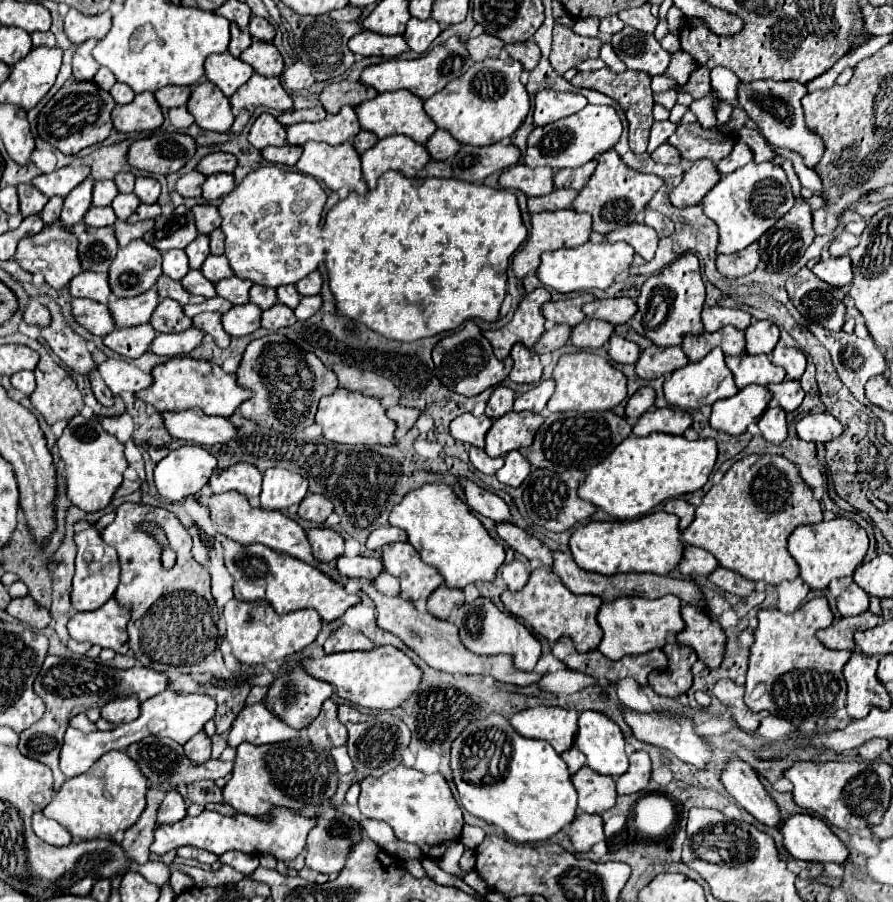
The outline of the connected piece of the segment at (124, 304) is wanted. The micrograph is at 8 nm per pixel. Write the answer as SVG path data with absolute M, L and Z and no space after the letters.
M155 288L143 292L141 296L133 298L115 298L109 302L109 310L113 314L113 320L117 328L129 328L139 326L151 320L151 312L155 312L159 304L159 296Z

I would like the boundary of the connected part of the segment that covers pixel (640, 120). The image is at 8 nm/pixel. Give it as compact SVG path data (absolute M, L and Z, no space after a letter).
M601 68L595 72L579 72L571 84L575 86L583 86L583 88L591 88L597 92L603 92L607 96L611 96L613 100L617 100L621 104L621 108L627 114L629 120L629 146L633 152L641 154L647 150L647 142L649 142L649 128L653 124L653 92L651 92L651 76L647 72L625 70L621 74L611 72L609 68Z

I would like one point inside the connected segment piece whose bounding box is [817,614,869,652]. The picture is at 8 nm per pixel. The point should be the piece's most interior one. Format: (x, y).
(839, 636)

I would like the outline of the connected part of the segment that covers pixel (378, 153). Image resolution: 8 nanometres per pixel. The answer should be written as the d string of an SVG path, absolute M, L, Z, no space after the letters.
M395 134L379 140L373 148L369 148L361 156L361 168L367 186L373 190L375 180L387 170L399 170L405 176L413 178L427 166L429 160L431 156L425 146L417 144L415 140L409 140L409 136Z

